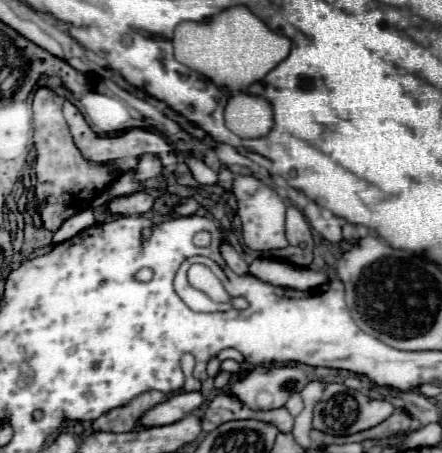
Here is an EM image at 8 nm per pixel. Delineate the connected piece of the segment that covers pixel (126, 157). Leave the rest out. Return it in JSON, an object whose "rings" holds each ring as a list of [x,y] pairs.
{"rings":[[[65,102],[63,104],[63,114],[65,114],[65,120],[71,128],[71,134],[73,134],[73,140],[77,144],[77,148],[81,148],[81,154],[87,158],[87,160],[93,160],[93,162],[99,162],[99,164],[113,164],[117,166],[121,172],[127,172],[131,168],[137,166],[139,162],[139,156],[141,154],[155,154],[163,166],[173,166],[177,162],[177,154],[173,150],[173,146],[157,132],[151,132],[151,130],[145,130],[145,128],[127,128],[127,132],[119,134],[119,136],[113,136],[113,138],[103,138],[103,136],[97,136],[89,124],[83,120],[83,116],[79,114],[79,110],[71,104],[71,102]]]}

